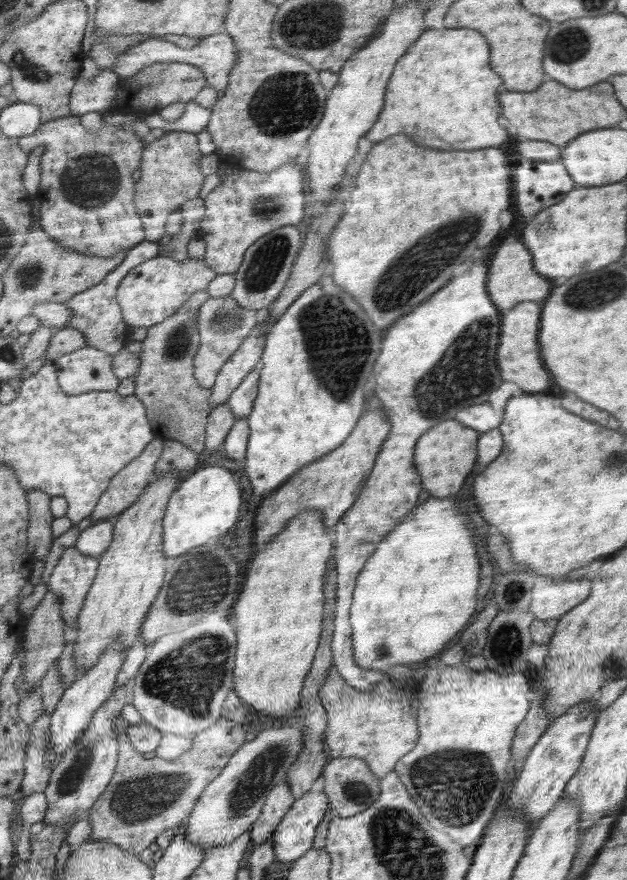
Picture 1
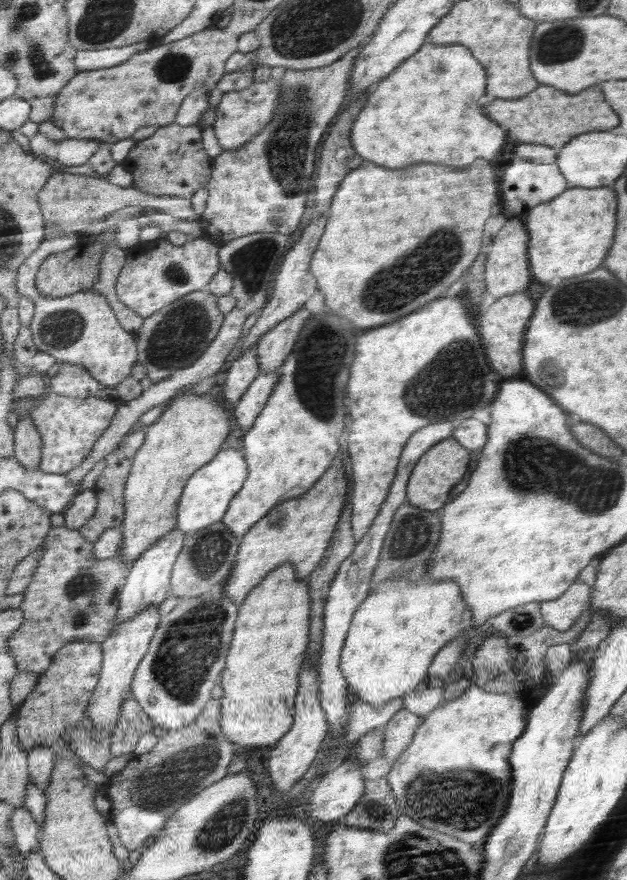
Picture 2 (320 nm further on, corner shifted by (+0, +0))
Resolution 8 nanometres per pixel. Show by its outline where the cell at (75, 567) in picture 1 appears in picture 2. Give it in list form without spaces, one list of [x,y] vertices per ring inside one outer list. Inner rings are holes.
[[[51,527],[46,538],[45,551],[41,554],[30,584],[23,591],[24,598],[19,606],[23,611],[24,622],[19,630],[12,634],[9,641],[11,654],[18,658],[18,672],[33,672],[41,675],[51,666],[56,653],[65,645],[75,641],[93,641],[103,644],[114,628],[119,612],[119,594],[126,584],[130,572],[119,557],[97,559],[94,555],[94,543],[85,539],[77,530],[68,527]]]

